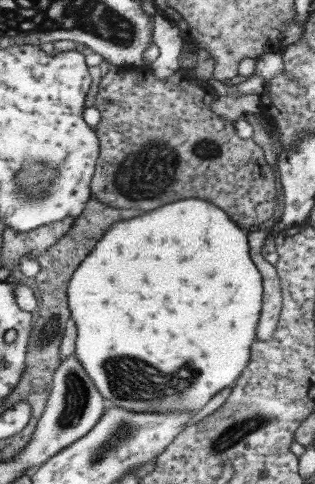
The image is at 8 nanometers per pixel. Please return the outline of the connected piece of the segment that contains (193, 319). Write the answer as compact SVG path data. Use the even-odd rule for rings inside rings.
M180 200L180 202L174 202L174 204L168 204L164 208L158 208L154 212L148 212L144 216L138 216L138 218L132 218L132 220L123 220L117 222L116 226L112 225L109 231L99 240L98 244L93 248L93 251L83 263L76 269L74 276L71 278L71 284L69 286L69 297L70 297L70 309L71 309L71 320L74 320L78 330L78 340L76 341L77 359L84 365L86 372L94 380L94 384L98 387L98 390L102 393L102 396L108 401L107 406L122 407L130 409L136 412L161 412L167 413L167 411L190 411L192 414L198 412L200 408L204 408L208 404L210 398L214 398L220 390L224 388L232 388L236 384L240 375L243 374L248 363L251 362L251 348L254 346L255 341L259 339L259 322L263 312L263 294L264 294L264 281L263 273L260 272L259 267L255 263L251 255L251 243L250 243L250 232L247 229L240 228L236 221L231 219L231 215L219 206L214 206L206 200ZM116 360L126 360L128 366L104 366L104 364L120 364Z

